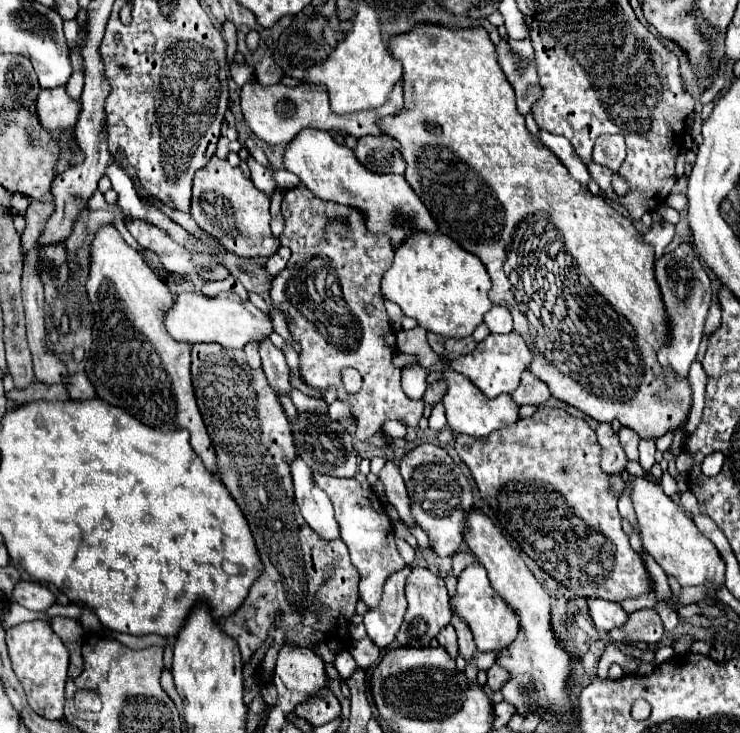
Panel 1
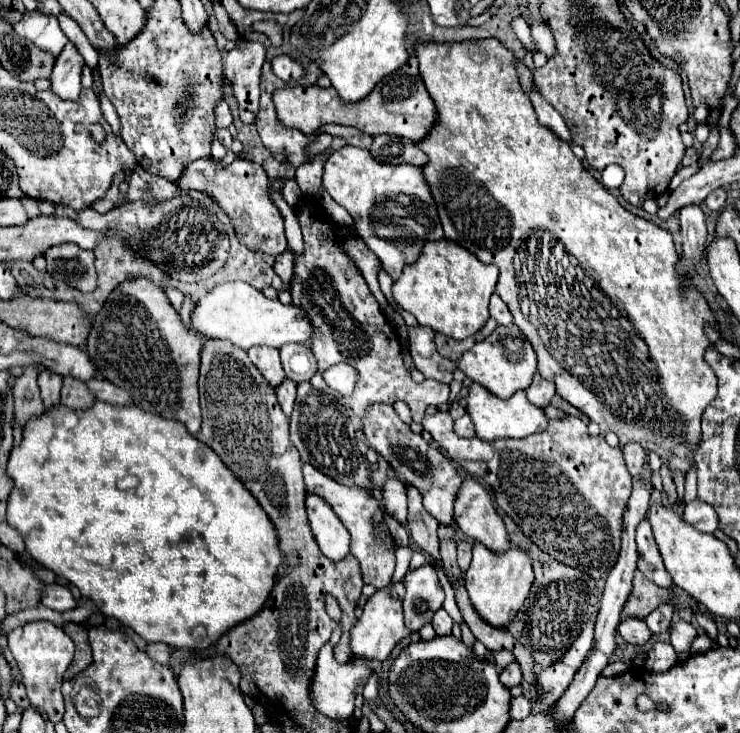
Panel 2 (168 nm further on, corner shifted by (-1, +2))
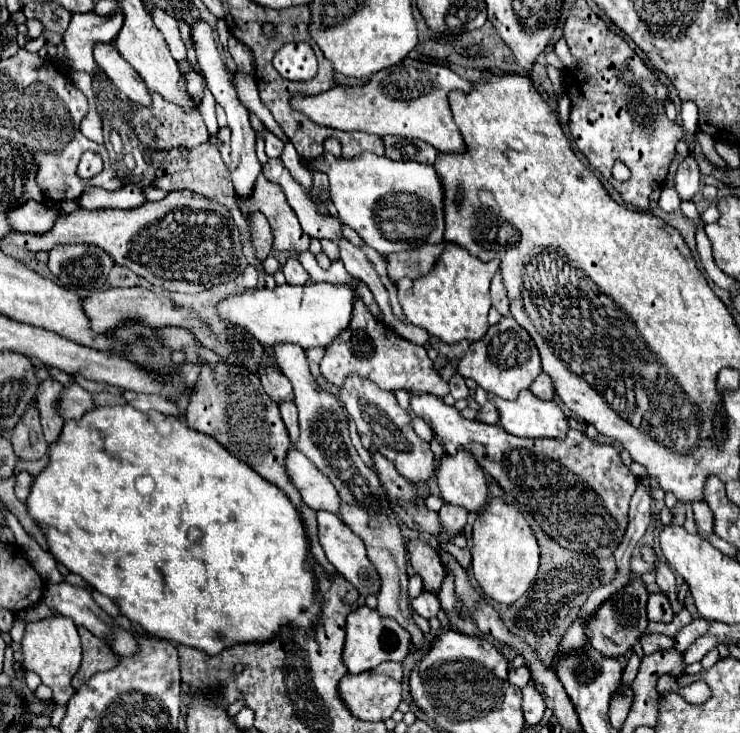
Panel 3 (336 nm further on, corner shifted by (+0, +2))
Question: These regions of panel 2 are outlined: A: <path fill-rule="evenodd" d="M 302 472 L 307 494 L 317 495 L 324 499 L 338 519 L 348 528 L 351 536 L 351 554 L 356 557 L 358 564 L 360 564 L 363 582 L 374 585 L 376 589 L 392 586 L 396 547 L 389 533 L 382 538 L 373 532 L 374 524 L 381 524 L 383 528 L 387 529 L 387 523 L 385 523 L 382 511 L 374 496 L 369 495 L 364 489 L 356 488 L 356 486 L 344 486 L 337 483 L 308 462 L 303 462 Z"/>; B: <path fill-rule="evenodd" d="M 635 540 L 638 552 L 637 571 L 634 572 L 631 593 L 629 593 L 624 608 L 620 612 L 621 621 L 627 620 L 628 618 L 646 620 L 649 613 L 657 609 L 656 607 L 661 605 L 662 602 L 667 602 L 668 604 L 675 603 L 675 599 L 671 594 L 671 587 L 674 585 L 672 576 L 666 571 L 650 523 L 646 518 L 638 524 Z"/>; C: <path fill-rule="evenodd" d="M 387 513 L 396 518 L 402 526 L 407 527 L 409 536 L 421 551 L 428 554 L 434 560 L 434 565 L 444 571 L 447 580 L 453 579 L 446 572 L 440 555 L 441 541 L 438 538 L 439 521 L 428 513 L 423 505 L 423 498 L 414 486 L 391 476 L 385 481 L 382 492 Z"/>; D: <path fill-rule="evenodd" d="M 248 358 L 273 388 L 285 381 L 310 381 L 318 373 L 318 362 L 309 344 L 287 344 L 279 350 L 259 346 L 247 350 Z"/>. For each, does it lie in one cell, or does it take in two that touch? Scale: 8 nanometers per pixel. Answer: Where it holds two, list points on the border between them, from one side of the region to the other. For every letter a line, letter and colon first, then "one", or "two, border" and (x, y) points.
A: one
B: two, border (637, 570), (659, 586), (670, 588)
C: two, border (407, 486), (407, 506), (406, 526)
D: two, border (280, 350), (280, 362), (287, 380)

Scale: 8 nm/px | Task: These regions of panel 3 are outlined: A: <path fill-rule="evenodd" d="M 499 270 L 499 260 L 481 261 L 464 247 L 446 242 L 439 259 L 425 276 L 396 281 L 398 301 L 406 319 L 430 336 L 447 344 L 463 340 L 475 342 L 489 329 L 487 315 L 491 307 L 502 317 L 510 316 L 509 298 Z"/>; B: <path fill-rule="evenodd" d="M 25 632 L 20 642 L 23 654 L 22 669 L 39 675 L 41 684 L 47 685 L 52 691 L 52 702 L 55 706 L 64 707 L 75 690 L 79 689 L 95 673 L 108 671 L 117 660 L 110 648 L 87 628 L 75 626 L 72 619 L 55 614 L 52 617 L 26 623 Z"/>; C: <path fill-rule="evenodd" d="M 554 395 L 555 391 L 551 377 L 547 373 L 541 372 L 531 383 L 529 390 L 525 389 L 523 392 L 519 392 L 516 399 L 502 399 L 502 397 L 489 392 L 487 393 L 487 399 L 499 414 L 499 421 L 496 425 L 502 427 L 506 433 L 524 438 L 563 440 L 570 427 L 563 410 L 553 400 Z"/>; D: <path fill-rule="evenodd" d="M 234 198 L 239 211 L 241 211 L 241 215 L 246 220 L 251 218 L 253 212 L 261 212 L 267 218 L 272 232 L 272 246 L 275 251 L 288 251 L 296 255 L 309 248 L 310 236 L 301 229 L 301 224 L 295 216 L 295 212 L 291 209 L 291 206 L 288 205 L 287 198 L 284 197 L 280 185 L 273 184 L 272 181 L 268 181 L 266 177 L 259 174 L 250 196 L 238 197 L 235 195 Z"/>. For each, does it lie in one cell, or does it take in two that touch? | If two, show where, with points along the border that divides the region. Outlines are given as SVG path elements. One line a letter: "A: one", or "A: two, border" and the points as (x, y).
A: two, border (498, 272), (492, 277), (489, 286), (489, 297), (492, 306)
B: two, border (78, 626), (77, 633), (81, 645), (81, 660), (70, 681), (70, 684), (76, 689)
C: two, border (528, 390), (539, 398), (552, 400)
D: one

